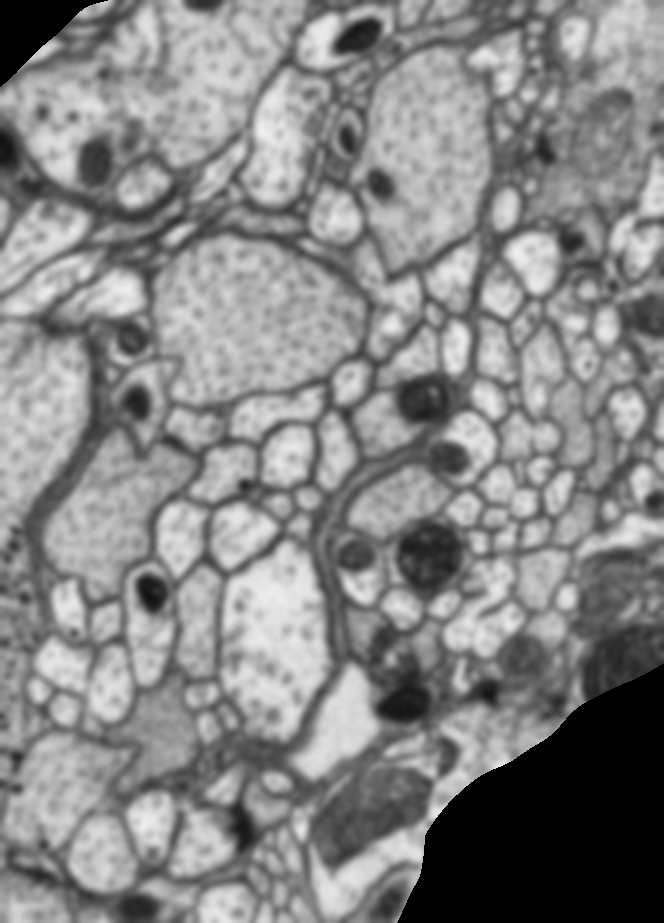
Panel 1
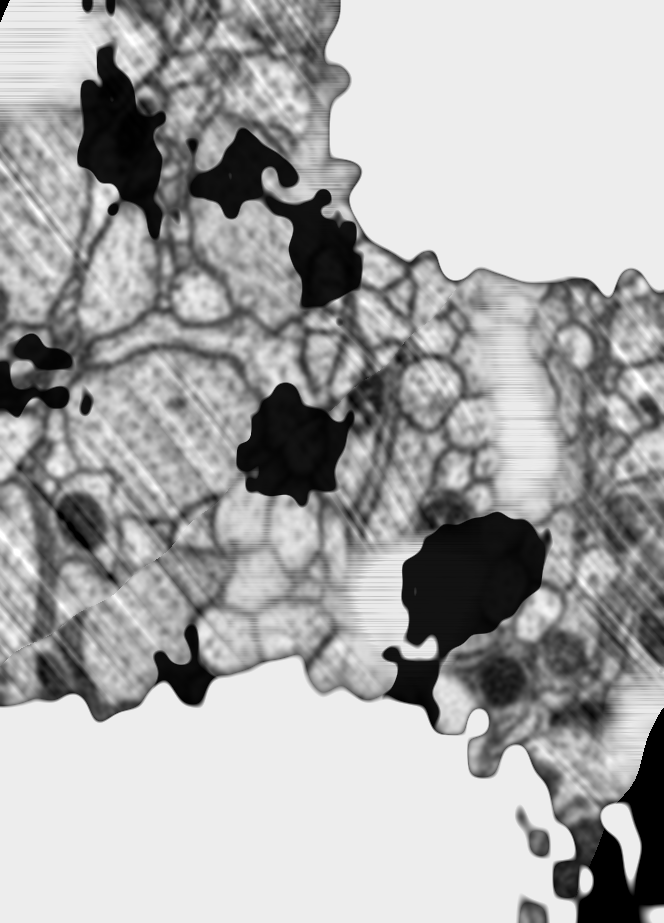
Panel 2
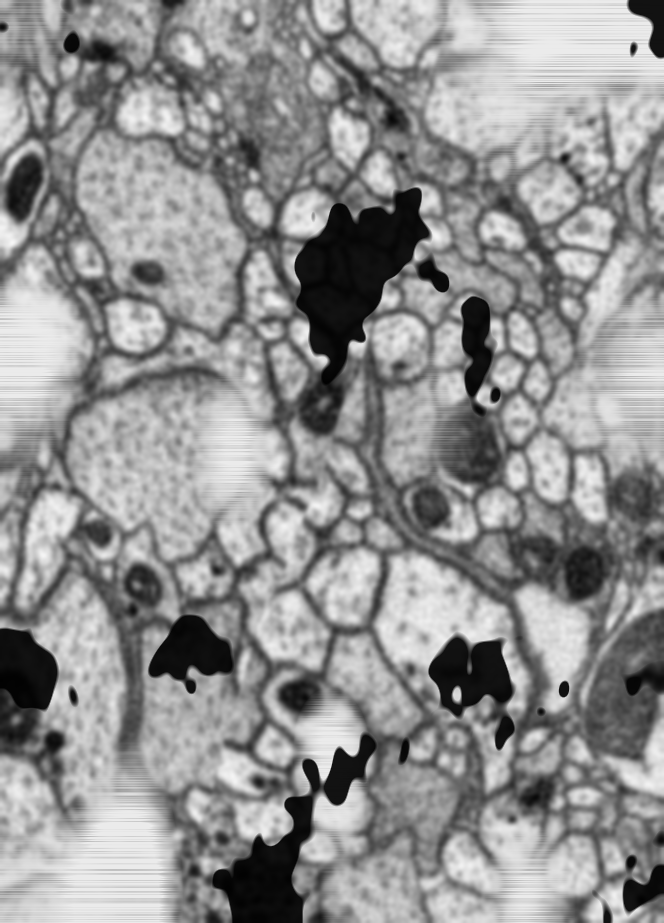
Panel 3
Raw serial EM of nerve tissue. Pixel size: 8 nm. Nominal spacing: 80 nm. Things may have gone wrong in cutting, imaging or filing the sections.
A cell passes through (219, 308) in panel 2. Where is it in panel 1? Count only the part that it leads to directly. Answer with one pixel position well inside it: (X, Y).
(336, 217)

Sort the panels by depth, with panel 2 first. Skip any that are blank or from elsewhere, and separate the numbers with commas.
2, 3, 1

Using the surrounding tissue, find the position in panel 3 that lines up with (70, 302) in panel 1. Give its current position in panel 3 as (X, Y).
(33, 544)

